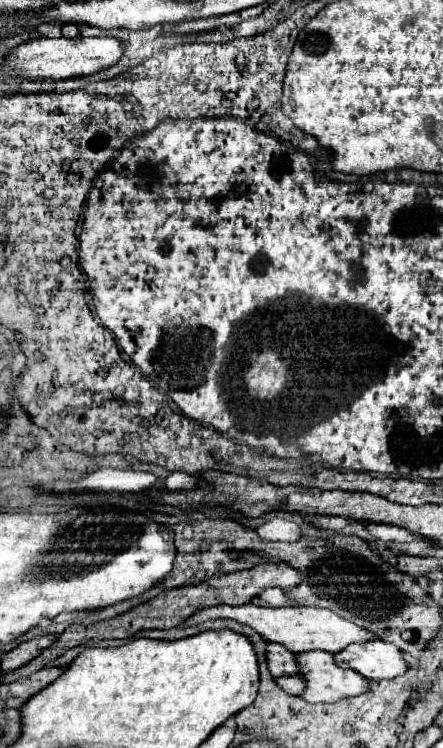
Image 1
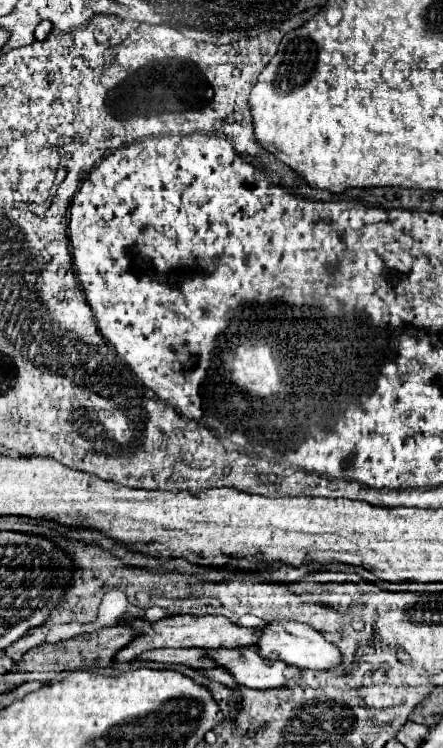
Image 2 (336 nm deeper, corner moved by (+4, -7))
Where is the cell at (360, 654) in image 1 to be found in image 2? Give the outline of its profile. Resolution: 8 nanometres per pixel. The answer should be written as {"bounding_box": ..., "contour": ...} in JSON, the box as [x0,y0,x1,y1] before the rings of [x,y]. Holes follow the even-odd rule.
{"bounding_box":[258,622,342,670],"contour":[[[272,622],[264,626],[264,636],[258,642],[258,650],[262,656],[270,656],[270,660],[286,660],[290,666],[310,668],[310,670],[330,670],[342,666],[342,652],[338,646],[328,642],[322,632],[308,624],[300,622]]]}

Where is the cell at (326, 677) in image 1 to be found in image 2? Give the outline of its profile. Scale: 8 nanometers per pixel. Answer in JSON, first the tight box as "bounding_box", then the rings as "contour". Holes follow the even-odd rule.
{"bounding_box":[208,648,288,690],"contour":[[[218,648],[208,650],[208,656],[220,666],[228,668],[238,684],[254,690],[274,690],[286,686],[288,682],[288,664],[280,660],[268,660],[260,656],[256,648]]]}

